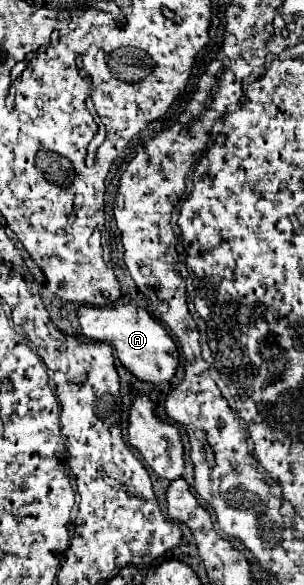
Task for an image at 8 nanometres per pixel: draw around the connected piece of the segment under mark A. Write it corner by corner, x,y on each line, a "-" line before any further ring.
132,304
114,306
114,308
82,306
78,310
78,320
84,336
114,346
122,366
130,370
138,380
150,384
164,384
174,378
178,368
178,348
170,338
170,334
164,330
164,326
156,322
144,308

